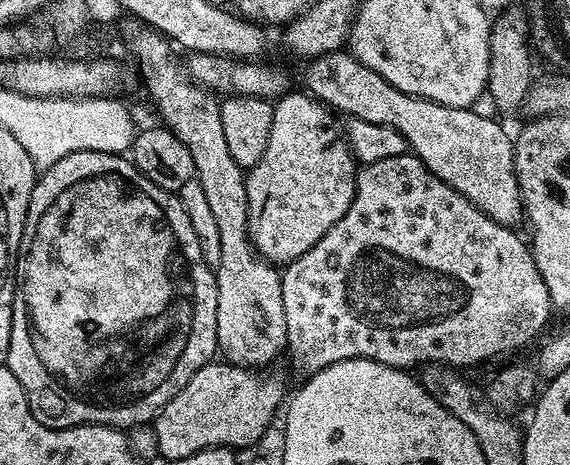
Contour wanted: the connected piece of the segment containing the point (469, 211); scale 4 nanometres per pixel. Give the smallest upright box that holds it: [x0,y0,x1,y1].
[281,154,554,378]

